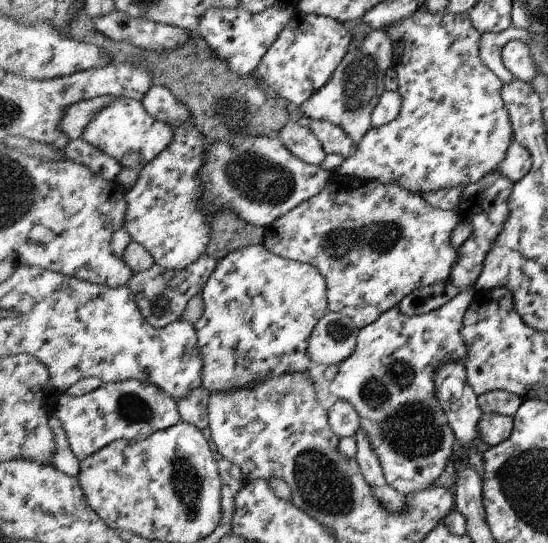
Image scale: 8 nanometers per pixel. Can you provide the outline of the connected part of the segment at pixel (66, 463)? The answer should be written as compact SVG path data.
M53 415L50 425L53 427L55 435L57 435L57 453L55 453L55 457L53 457L54 466L60 468L60 470L67 473L67 475L79 477L82 469L82 461L76 452L73 451L63 421L61 421L57 415Z

